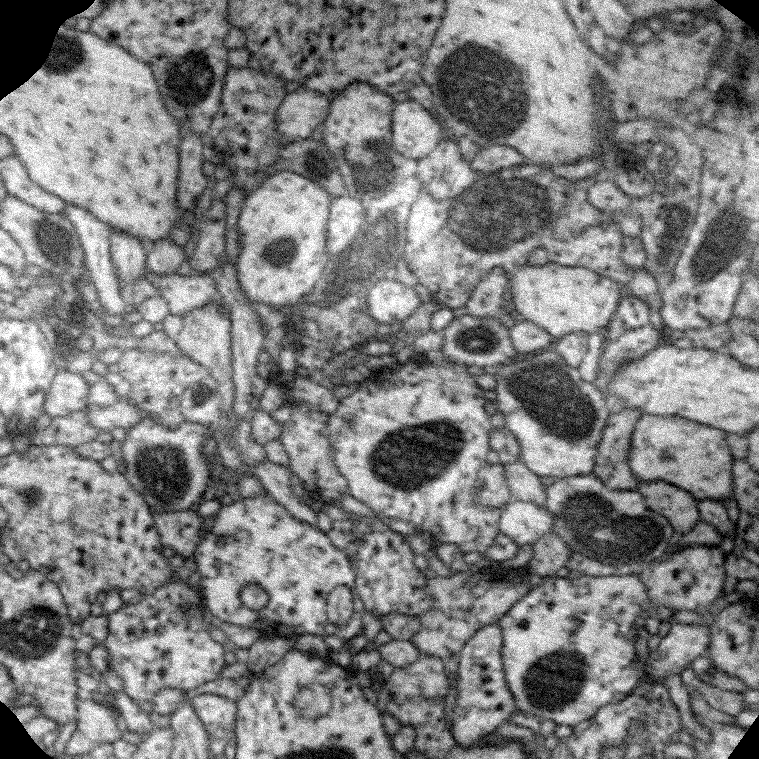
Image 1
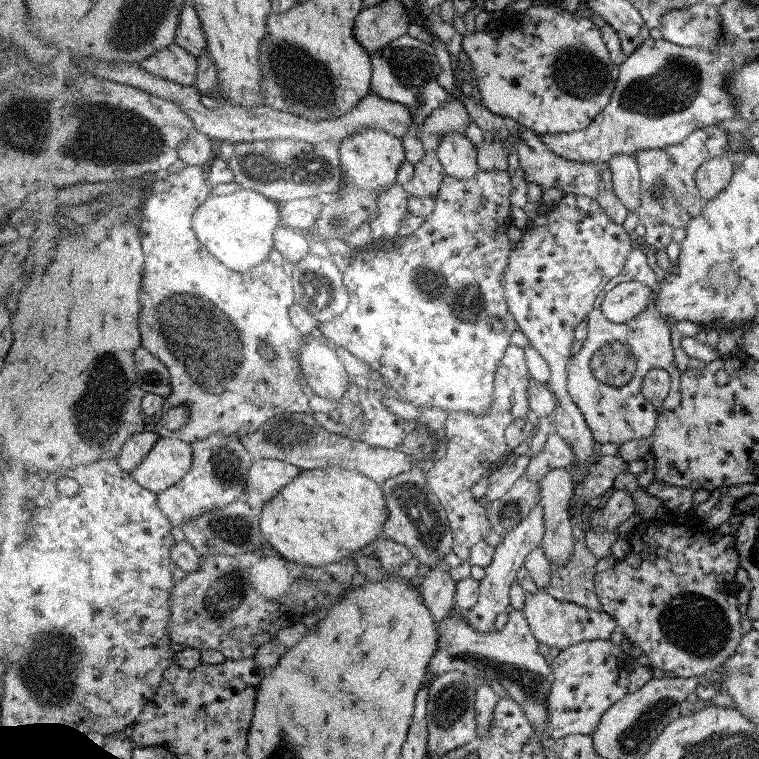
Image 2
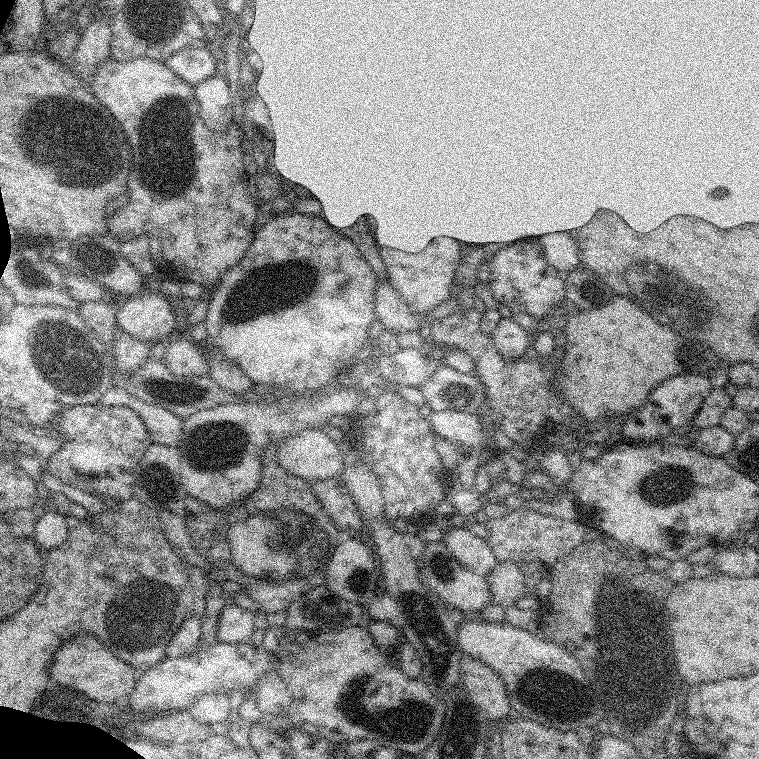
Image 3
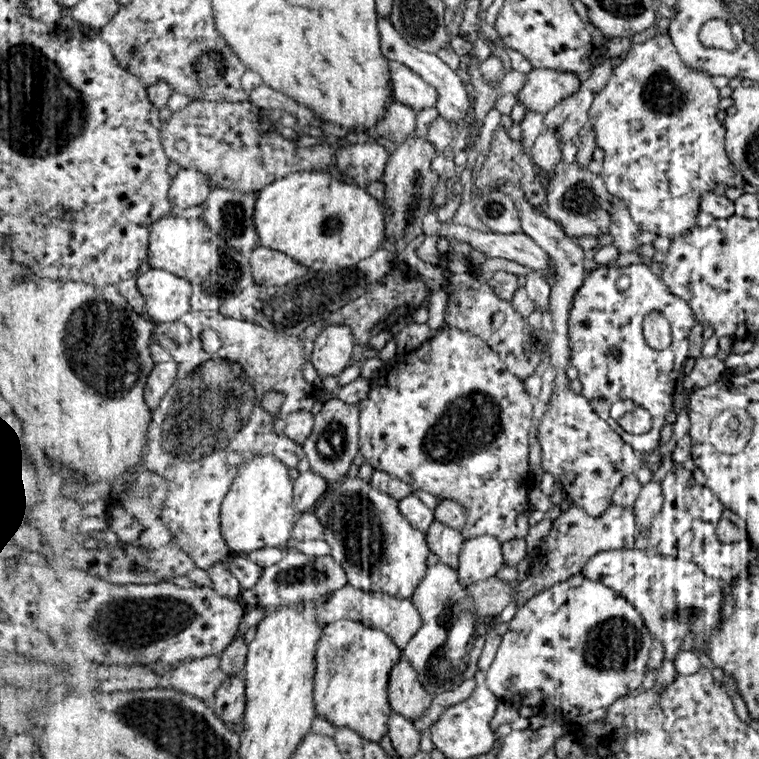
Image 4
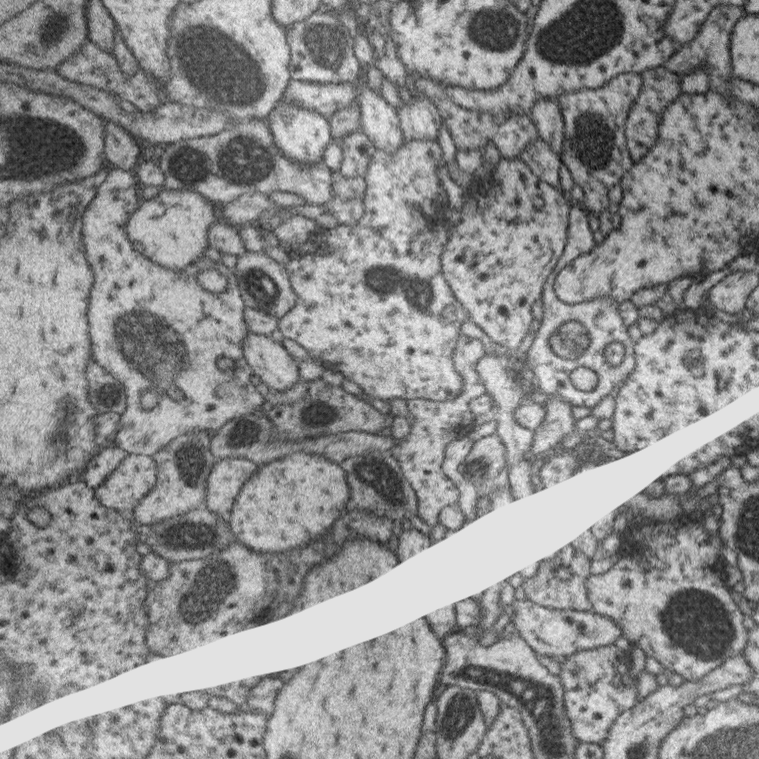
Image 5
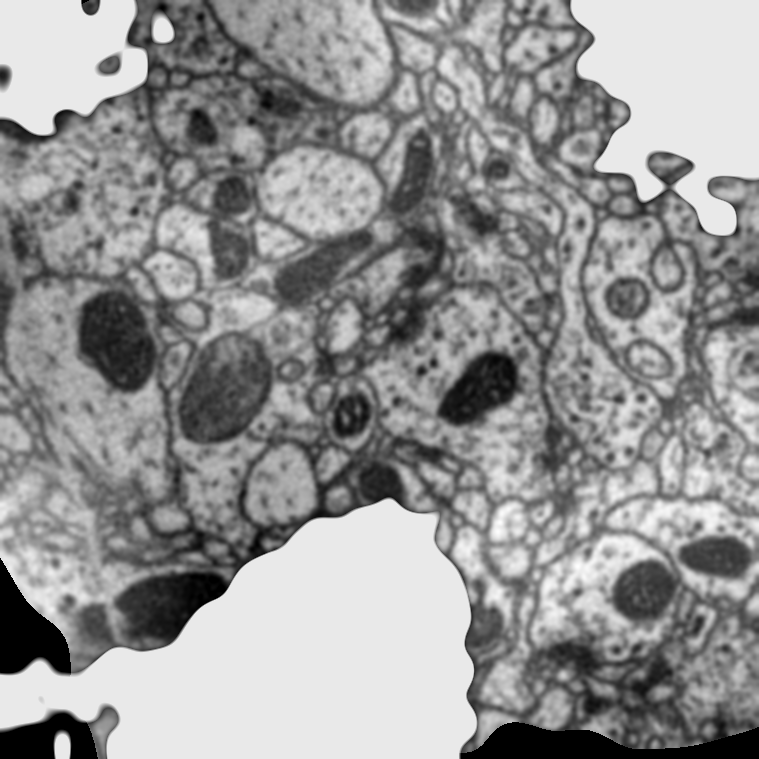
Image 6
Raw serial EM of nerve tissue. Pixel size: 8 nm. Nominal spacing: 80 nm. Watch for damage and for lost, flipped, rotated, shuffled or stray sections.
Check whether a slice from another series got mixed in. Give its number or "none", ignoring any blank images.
3

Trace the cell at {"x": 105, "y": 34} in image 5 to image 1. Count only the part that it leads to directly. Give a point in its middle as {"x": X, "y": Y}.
{"x": 751, "y": 353}

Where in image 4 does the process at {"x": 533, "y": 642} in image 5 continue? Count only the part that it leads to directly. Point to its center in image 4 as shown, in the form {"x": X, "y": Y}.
{"x": 545, "y": 88}

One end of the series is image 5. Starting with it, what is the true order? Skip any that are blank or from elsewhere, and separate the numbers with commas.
5, 2, 6, 4, 1

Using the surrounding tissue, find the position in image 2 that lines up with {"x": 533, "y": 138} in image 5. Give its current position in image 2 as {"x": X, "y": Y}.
{"x": 602, "y": 177}

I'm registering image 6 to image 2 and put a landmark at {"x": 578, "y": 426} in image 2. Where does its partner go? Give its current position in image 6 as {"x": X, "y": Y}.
{"x": 581, "y": 244}

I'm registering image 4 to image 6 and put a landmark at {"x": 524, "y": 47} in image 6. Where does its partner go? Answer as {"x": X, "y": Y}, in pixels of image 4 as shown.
{"x": 528, "y": 95}

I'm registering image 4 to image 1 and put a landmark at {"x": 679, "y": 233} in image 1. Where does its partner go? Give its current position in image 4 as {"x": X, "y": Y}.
{"x": 156, "y": 577}

